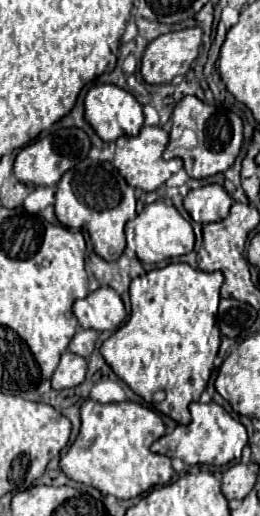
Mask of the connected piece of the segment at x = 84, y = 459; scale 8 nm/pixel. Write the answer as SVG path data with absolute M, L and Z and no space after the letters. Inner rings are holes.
M87 399L81 405L79 437L69 447L69 451L61 457L61 469L69 479L83 483L83 485L91 485L91 487L99 489L103 495L115 495L117 499L135 499L153 487L167 485L173 479L171 459L167 455L151 453L151 449L149 449L151 443L163 435L165 435L165 425L163 425L161 417L153 409L149 409L141 403L123 401L123 403L103 405L103 403Z

